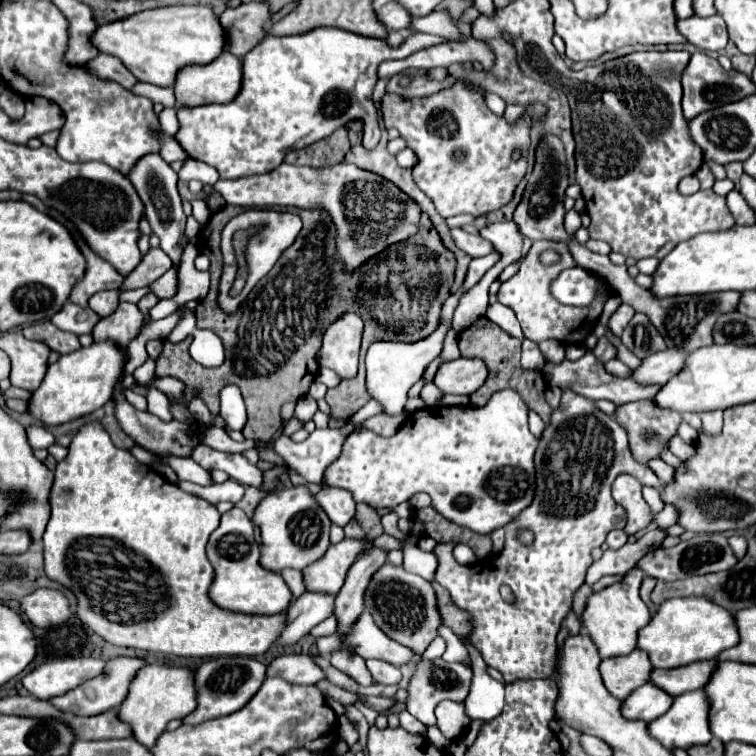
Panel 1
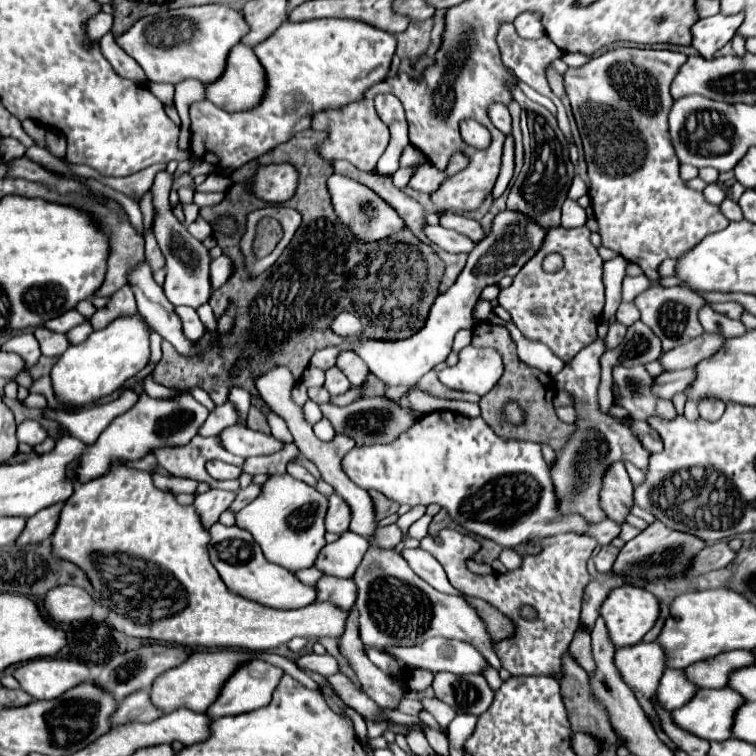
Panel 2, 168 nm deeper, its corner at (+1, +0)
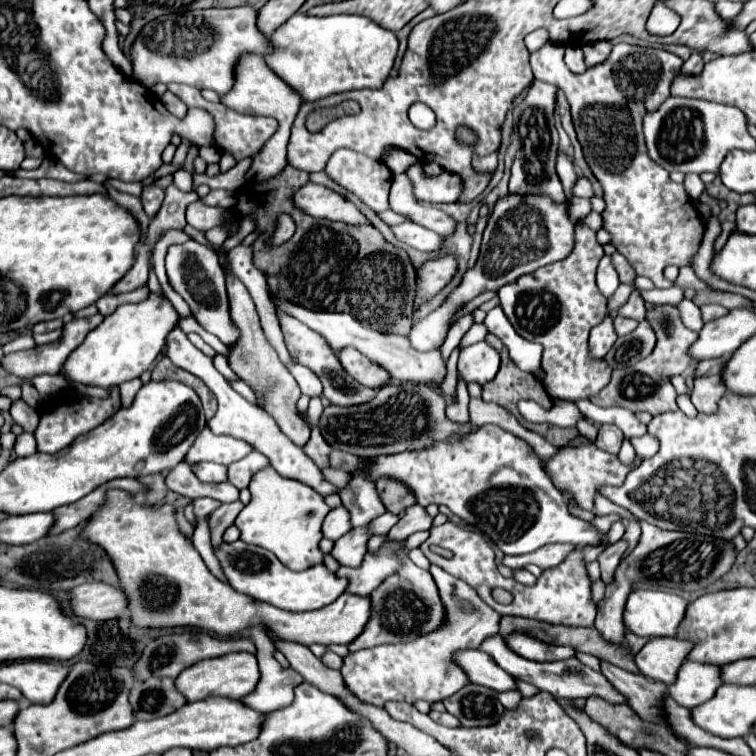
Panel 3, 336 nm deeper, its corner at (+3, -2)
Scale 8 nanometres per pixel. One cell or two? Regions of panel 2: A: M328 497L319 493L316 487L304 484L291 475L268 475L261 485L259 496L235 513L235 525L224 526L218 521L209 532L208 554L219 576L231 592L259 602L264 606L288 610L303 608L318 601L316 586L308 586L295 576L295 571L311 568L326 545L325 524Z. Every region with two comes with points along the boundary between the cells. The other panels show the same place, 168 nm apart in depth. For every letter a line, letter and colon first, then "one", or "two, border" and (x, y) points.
A: two, border (235, 525), (245, 529), (250, 534), (269, 561), (294, 571)

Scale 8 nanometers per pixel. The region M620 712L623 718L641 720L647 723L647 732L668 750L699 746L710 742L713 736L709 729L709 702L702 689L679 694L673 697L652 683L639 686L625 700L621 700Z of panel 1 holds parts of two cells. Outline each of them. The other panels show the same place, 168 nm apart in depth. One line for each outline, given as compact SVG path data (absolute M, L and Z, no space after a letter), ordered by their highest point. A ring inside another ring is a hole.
M652 683L639 686L622 701L620 712L623 718L649 723L670 709L674 697Z
M702 689L679 694L674 697L670 709L656 720L647 723L647 732L651 738L655 738L668 750L682 749L687 751L689 747L699 746L710 742L713 736L708 722L709 702Z

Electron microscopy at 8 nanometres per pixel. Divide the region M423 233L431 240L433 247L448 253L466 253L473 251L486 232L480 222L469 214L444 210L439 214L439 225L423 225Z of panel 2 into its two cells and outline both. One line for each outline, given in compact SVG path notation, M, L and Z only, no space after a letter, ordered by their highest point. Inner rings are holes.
M444 210L439 214L439 225L453 230L475 243L480 242L484 235L486 235L486 232L480 226L480 222L472 219L469 214L458 211Z
M423 225L423 233L431 240L433 247L448 253L466 253L469 255L476 245L471 239L440 225Z

